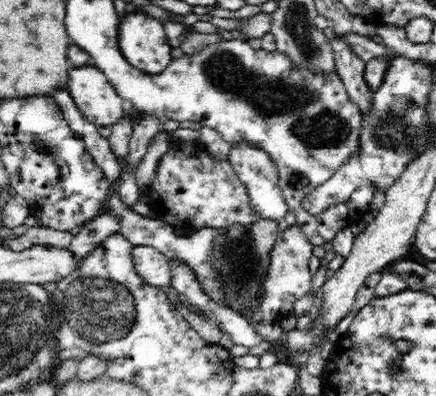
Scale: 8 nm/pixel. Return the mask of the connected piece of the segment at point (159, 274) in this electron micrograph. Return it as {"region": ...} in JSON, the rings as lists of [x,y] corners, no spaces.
{"region":[[[137,246],[132,250],[137,274],[153,287],[167,288],[172,285],[170,260],[156,248]]]}

